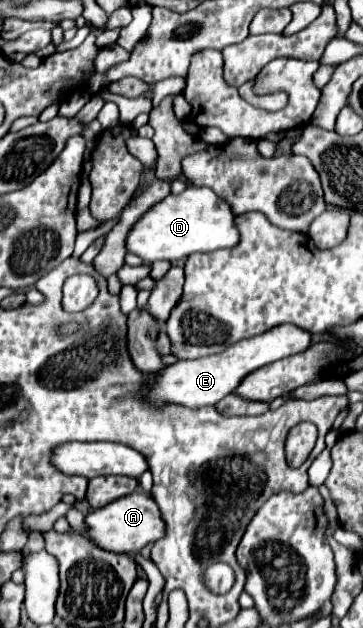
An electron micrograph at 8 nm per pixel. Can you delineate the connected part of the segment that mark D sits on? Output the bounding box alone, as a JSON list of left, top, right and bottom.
[125,187,241,266]

